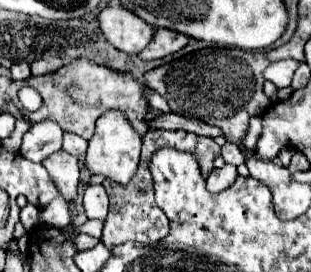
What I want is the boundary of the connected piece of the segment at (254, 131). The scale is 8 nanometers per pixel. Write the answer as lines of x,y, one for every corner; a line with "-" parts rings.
254,116
254,118
250,118
250,128
248,128
248,132
246,132
244,140
242,140
244,148
250,150
250,152
254,152
260,134
262,134
262,116

